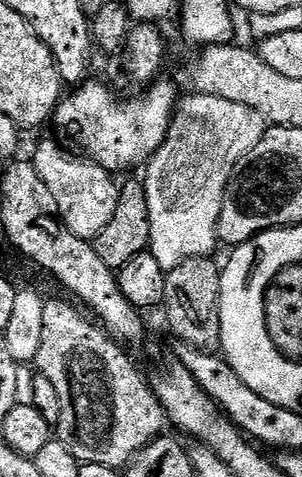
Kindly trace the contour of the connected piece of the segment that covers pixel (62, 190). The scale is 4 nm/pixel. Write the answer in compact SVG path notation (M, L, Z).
M56 139L53 140L43 141L34 150L33 156L31 155L31 162L35 170L39 170L39 178L43 178L47 190L51 190L67 230L91 242L96 236L103 234L107 222L111 222L111 217L115 215L115 206L119 206L121 189L118 181L113 181L116 180L114 173L93 160L78 158L72 151L62 147Z

